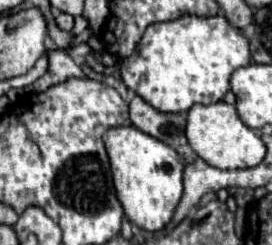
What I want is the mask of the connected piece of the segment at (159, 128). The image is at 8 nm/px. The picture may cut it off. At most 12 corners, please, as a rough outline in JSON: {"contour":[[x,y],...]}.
{"contour":[[134,96],[130,120],[172,148],[188,142],[184,112],[160,112]]}

